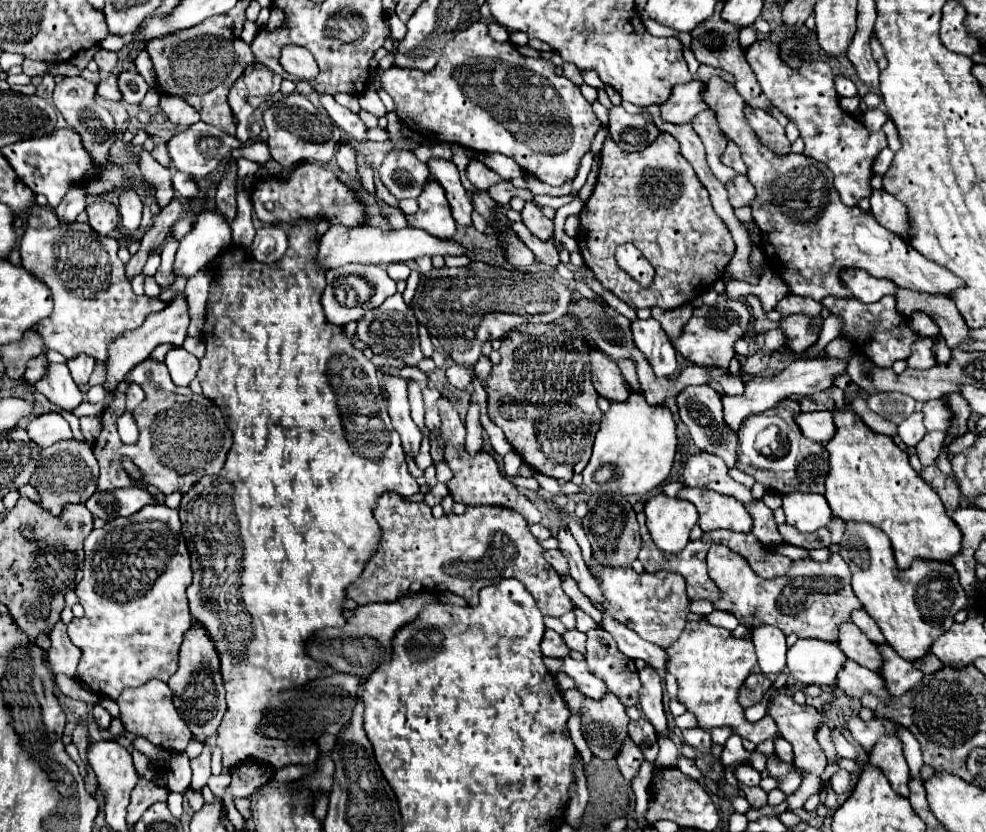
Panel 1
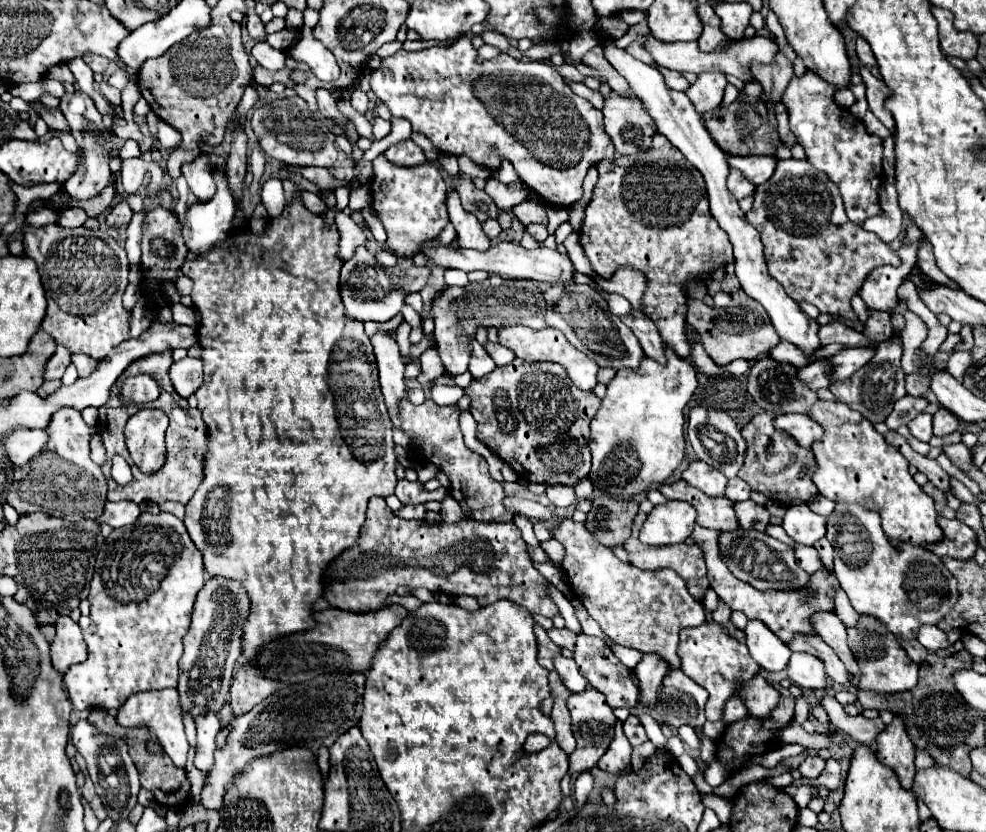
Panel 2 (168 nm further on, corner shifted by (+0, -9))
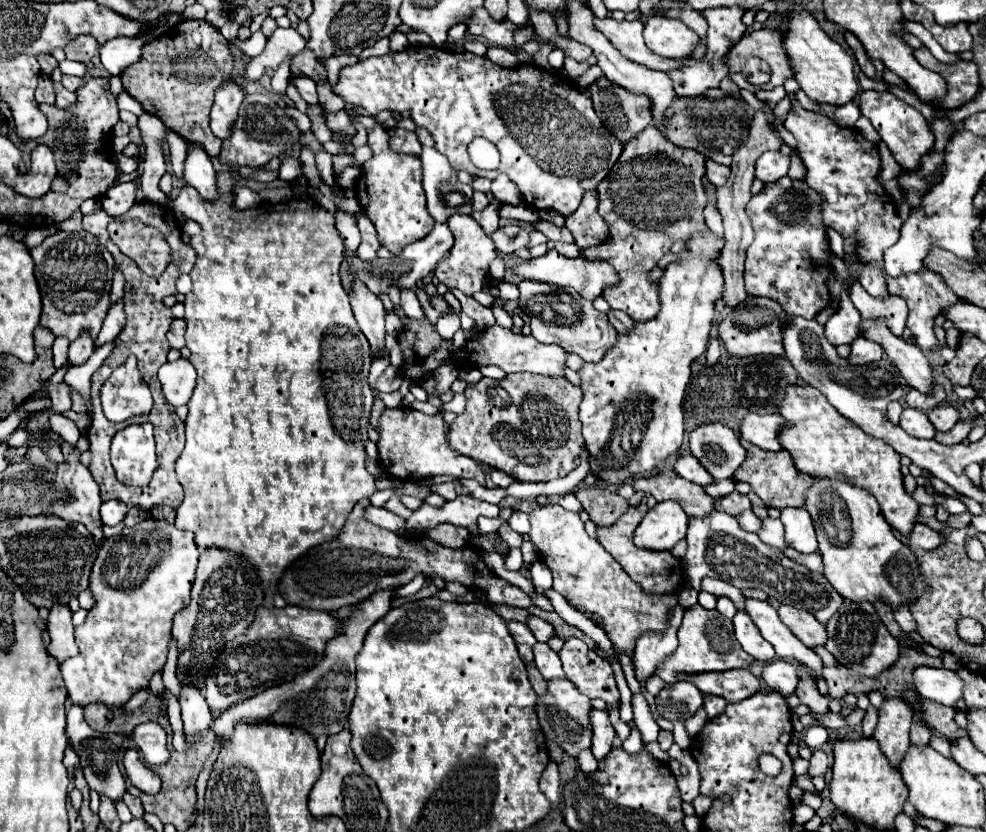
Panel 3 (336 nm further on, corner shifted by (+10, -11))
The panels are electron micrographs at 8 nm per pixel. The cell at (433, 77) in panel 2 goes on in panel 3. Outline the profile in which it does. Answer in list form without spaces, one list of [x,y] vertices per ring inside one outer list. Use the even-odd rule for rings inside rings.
[[[406,47],[398,53],[390,51],[388,55],[370,57],[352,67],[344,67],[332,91],[342,97],[346,105],[358,105],[368,111],[368,115],[376,115],[384,109],[394,113],[406,111],[416,125],[430,131],[436,149],[446,155],[456,171],[468,171],[472,177],[488,179],[506,173],[518,185],[530,207],[552,209],[564,217],[570,217],[578,209],[586,191],[596,191],[622,153],[622,143],[610,131],[606,137],[606,127],[592,109],[592,101],[576,85],[566,85],[554,75],[540,71],[536,65],[506,69],[468,51],[456,53],[440,47]],[[474,137],[484,137],[498,147],[500,167],[496,171],[482,171],[472,165],[466,147]]]

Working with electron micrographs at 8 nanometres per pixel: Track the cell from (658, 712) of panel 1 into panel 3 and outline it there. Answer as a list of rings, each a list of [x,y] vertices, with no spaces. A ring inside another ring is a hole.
[[[676,605],[668,613],[670,627],[666,631],[648,631],[636,641],[634,649],[634,665],[636,665],[636,679],[648,679],[656,667],[678,647],[676,631],[682,623],[684,607]]]

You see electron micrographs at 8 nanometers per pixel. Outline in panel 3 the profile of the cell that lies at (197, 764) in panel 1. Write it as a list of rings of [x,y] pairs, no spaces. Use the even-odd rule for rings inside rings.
[[[182,685],[178,703],[182,707],[182,721],[184,721],[184,731],[188,737],[210,727],[212,715],[210,715],[208,703],[200,689],[196,689],[192,685]]]

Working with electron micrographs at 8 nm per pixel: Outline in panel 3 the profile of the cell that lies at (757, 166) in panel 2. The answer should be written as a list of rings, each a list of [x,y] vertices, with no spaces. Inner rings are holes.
[[[766,151],[756,161],[756,179],[764,183],[776,183],[788,173],[790,157],[782,155],[780,151]]]

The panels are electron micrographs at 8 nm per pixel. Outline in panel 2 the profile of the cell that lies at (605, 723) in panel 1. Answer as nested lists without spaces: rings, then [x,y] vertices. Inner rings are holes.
[[[588,689],[586,693],[572,693],[568,697],[568,709],[572,717],[572,733],[576,737],[576,751],[570,755],[570,767],[574,767],[578,773],[594,769],[600,761],[600,757],[606,753],[610,741],[614,739],[614,725],[616,725],[616,715],[612,707],[608,705],[606,697],[598,693],[596,689]]]

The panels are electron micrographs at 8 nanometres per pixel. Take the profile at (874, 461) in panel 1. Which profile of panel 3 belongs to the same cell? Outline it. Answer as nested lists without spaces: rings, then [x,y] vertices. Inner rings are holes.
[[[808,385],[786,387],[778,413],[786,419],[786,423],[780,427],[778,441],[782,449],[794,457],[798,471],[808,473],[810,477],[824,475],[828,479],[844,479],[856,487],[872,491],[886,521],[902,535],[910,535],[916,523],[918,503],[906,493],[900,473],[900,455],[888,443],[872,439],[872,435],[860,431],[860,427],[854,423],[848,423],[848,419],[836,415],[836,409],[824,399],[824,395]]]

